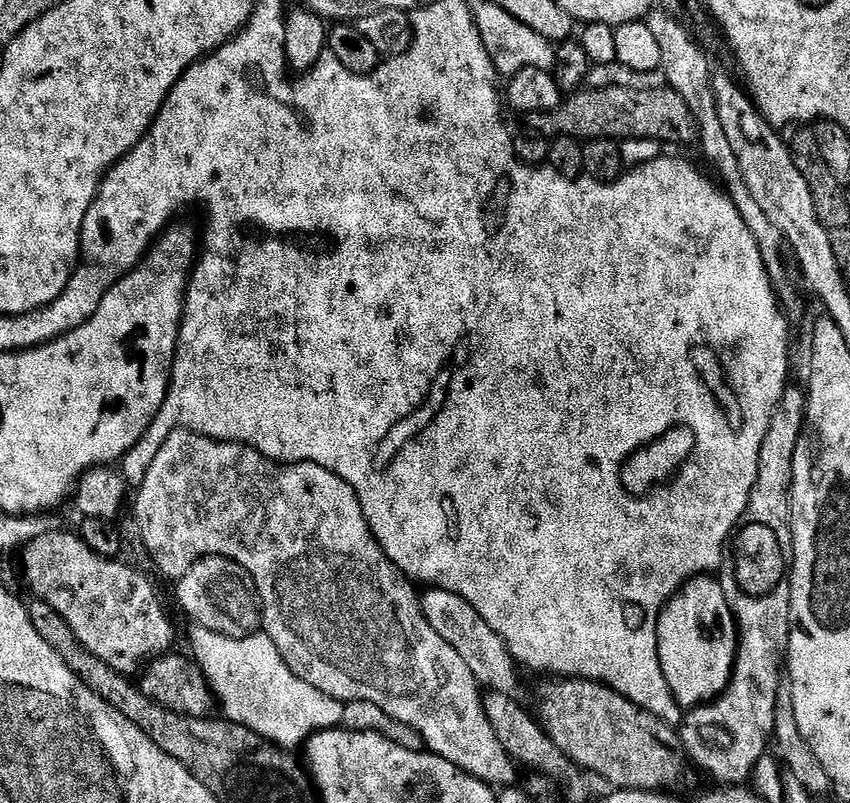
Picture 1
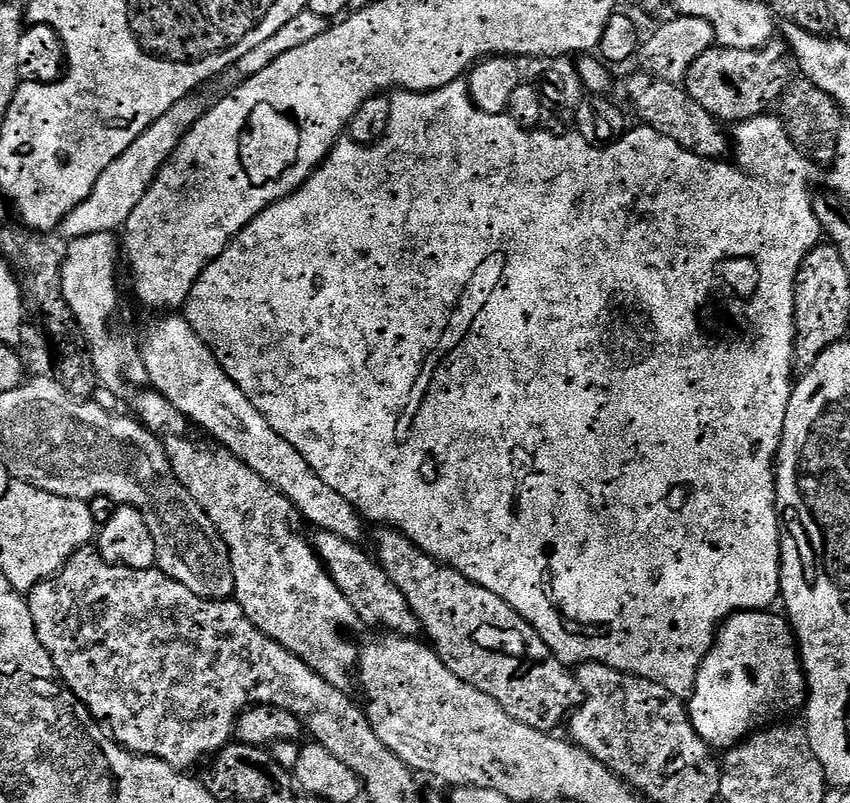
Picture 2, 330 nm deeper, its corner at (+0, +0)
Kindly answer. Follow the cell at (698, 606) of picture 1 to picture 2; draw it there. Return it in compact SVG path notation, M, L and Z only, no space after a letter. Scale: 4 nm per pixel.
M775 611L735 612L720 625L716 642L704 656L696 675L695 685L687 701L688 717L692 719L694 730L708 747L713 750L729 750L752 736L757 730L781 719L780 711L788 704L784 692L801 691L805 683L802 665L798 657L796 637L790 631L783 615L775 616Z

